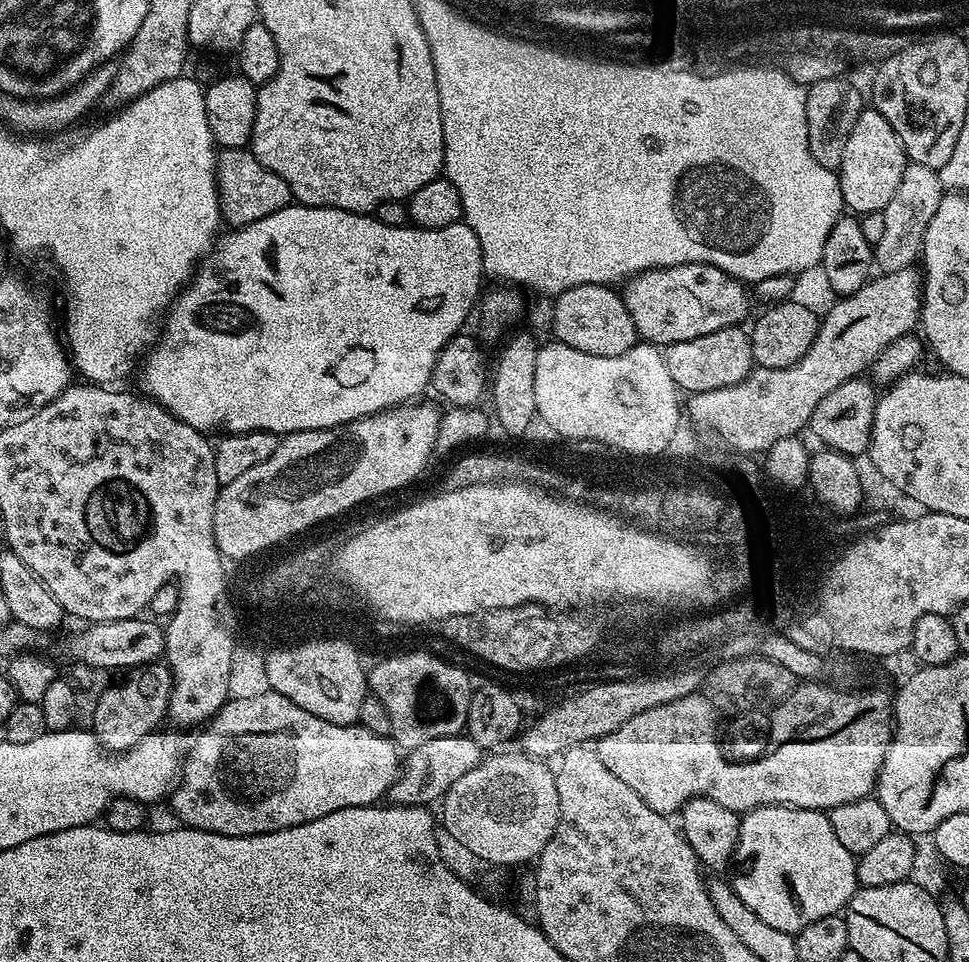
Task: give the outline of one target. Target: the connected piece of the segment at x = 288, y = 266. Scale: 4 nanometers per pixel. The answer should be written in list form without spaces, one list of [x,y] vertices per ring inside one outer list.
[[[295,202],[288,205],[287,208],[278,210],[258,222],[250,222],[244,228],[237,228],[229,231],[229,236],[221,235],[213,251],[209,252],[203,260],[200,261],[193,277],[185,284],[184,289],[180,291],[179,296],[172,301],[171,308],[168,309],[162,320],[162,338],[157,339],[156,343],[148,349],[146,359],[143,361],[144,373],[140,376],[140,384],[143,395],[153,399],[160,404],[170,414],[174,414],[186,426],[194,426],[194,430],[205,434],[231,434],[233,432],[275,432],[277,434],[287,434],[290,432],[305,432],[306,430],[326,430],[327,428],[337,428],[343,424],[354,422],[363,416],[375,416],[377,412],[386,412],[390,408],[407,405],[415,401],[424,391],[429,391],[432,383],[432,371],[436,365],[436,359],[440,357],[444,347],[452,341],[452,337],[461,331],[464,319],[477,307],[481,299],[480,280],[485,279],[484,263],[482,262],[482,250],[478,246],[478,238],[474,230],[463,222],[447,224],[444,228],[417,228],[415,226],[386,226],[376,220],[375,215],[362,212],[347,212],[337,208],[310,208],[307,204],[297,204]]]

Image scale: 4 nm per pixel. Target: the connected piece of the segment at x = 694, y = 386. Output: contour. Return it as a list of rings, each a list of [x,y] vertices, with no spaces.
[[[740,326],[714,330],[714,334],[702,334],[702,338],[690,338],[686,342],[674,342],[667,345],[663,353],[670,378],[674,378],[677,388],[684,394],[734,386],[745,380],[754,367],[752,341]]]

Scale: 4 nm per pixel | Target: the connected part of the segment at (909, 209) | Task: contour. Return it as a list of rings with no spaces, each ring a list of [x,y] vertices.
[[[909,162],[902,170],[902,182],[898,182],[894,198],[890,198],[890,202],[886,202],[884,207],[886,222],[882,239],[874,246],[874,264],[881,273],[897,272],[903,268],[911,268],[917,263],[924,247],[926,226],[930,226],[930,218],[934,218],[938,202],[945,191],[939,171],[935,168]]]

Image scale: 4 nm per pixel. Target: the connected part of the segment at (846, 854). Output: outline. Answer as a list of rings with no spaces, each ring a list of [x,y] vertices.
[[[771,804],[761,808],[752,808],[740,816],[740,829],[736,850],[730,861],[730,883],[734,894],[762,918],[762,922],[774,926],[774,930],[801,932],[810,922],[818,922],[827,916],[843,913],[850,898],[858,890],[856,883],[857,857],[853,856],[838,837],[834,835],[834,826],[830,826],[828,812],[788,808],[784,804]]]

